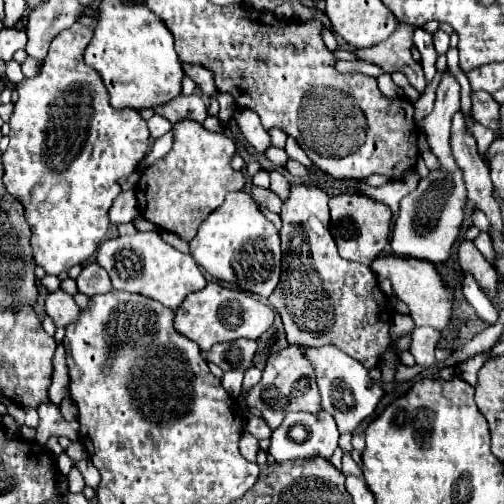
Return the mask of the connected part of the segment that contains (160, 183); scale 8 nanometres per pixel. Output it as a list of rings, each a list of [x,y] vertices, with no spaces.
[[[189,120],[175,124],[173,134],[175,134],[173,148],[169,150],[167,156],[163,156],[161,160],[157,160],[155,164],[147,166],[141,172],[141,178],[135,186],[135,194],[139,200],[139,212],[145,220],[157,224],[159,228],[163,228],[167,232],[173,232],[173,234],[185,238],[189,242],[197,234],[197,228],[201,226],[201,222],[213,212],[213,208],[219,208],[223,204],[225,194],[243,190],[247,182],[245,182],[245,176],[241,172],[235,172],[229,164],[235,154],[235,142],[231,138],[227,138],[225,134],[207,132],[201,124],[193,124]]]

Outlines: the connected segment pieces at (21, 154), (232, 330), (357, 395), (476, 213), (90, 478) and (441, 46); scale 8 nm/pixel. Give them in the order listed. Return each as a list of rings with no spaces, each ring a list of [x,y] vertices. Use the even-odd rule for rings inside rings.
[[[73,24],[51,40],[39,76],[17,84],[19,100],[9,120],[11,142],[3,154],[3,184],[7,192],[21,198],[25,206],[25,218],[31,226],[33,258],[47,274],[55,276],[69,272],[75,264],[85,264],[97,252],[109,232],[107,212],[121,192],[117,180],[129,176],[137,168],[149,146],[147,122],[139,112],[117,112],[117,108],[109,104],[109,94],[101,76],[85,64],[83,52],[91,38],[91,26]]]
[[[209,282],[203,290],[185,296],[183,304],[175,310],[173,324],[179,334],[197,342],[201,352],[207,352],[219,342],[231,342],[237,338],[257,340],[273,324],[273,310],[245,292],[235,292],[217,282]]]
[[[323,346],[323,348],[307,348],[303,352],[305,356],[309,356],[317,372],[321,408],[335,418],[339,432],[353,432],[365,418],[369,418],[375,412],[379,400],[383,398],[383,388],[371,380],[369,372],[355,358],[347,356],[339,348]]]
[[[473,210],[473,224],[481,230],[481,232],[491,232],[493,230],[493,224],[487,220],[487,216],[481,212],[481,210]]]
[[[84,459],[78,461],[76,465],[84,477],[85,484],[96,490],[101,480],[101,476],[97,468],[93,466],[91,460]]]
[[[437,30],[433,34],[433,44],[435,44],[435,50],[439,54],[445,54],[449,50],[449,34],[445,34],[443,30]]]

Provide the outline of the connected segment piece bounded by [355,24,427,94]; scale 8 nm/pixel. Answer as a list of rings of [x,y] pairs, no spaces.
[[[401,24],[401,28],[397,32],[393,32],[393,36],[389,36],[387,40],[383,40],[377,46],[371,48],[363,48],[363,50],[355,50],[355,54],[365,60],[365,62],[373,62],[377,66],[381,66],[385,72],[403,72],[407,76],[407,80],[411,82],[411,86],[423,94],[427,82],[423,76],[423,68],[419,62],[415,62],[411,58],[411,34],[415,28],[409,28],[407,24]]]

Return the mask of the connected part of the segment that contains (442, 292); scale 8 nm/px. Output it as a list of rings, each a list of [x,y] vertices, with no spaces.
[[[379,256],[373,260],[371,270],[375,272],[377,278],[391,280],[395,296],[407,304],[409,314],[415,322],[415,328],[433,326],[437,330],[443,330],[445,326],[449,326],[451,312],[453,312],[453,292],[443,282],[435,264],[429,264],[423,260],[413,260],[413,258],[401,258],[401,256]]]

